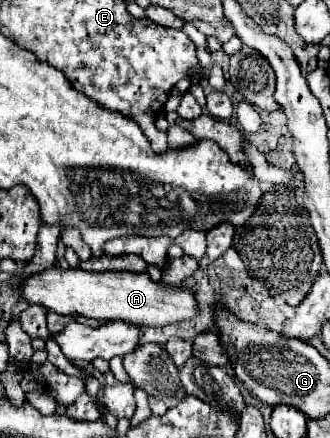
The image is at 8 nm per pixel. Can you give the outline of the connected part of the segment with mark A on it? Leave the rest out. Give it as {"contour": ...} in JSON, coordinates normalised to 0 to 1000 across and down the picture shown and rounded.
{"contour":[[[173,607],[161,616],[136,616],[136,626],[112,626],[112,635],[88,635],[58,667],[88,694],[130,694],[173,717],[252,717],[312,735],[373,731],[415,744],[500,744],[597,717],[585,671],[464,644],[445,626],[191,616]]]}

